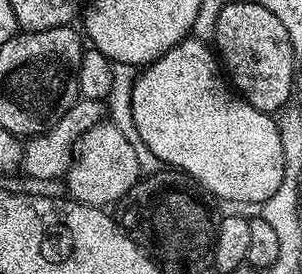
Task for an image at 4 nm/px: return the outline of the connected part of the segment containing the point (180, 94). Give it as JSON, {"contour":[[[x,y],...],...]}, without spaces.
{"contour":[[[199,39],[182,40],[137,76],[131,95],[134,125],[142,143],[160,163],[191,177],[213,198],[263,206],[264,201],[278,191],[284,178],[280,126],[273,114],[258,111],[233,92],[225,78],[225,82],[220,78],[217,54],[208,48]]]}

